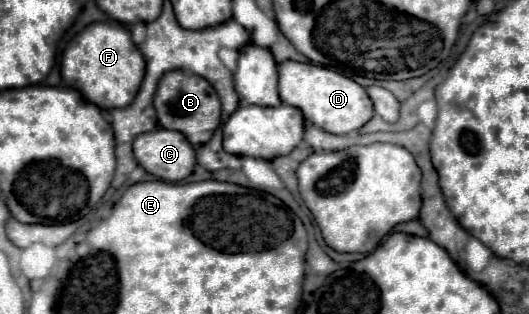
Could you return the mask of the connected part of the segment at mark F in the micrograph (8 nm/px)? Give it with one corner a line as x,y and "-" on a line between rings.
95,22
79,32
65,48
61,60
63,86
75,88
85,102
101,110
125,108
133,102
145,74
145,60
131,40
131,34
117,22

